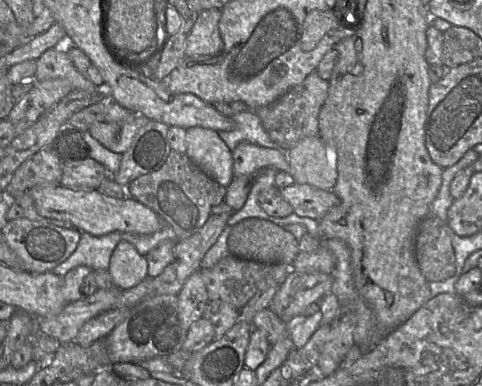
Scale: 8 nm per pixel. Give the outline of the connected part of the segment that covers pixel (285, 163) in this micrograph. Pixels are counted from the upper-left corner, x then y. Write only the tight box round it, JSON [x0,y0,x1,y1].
[232,142,291,177]

